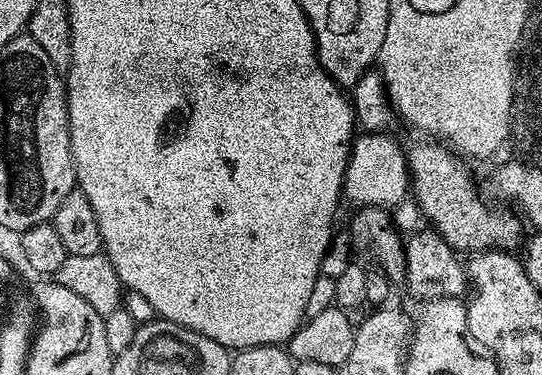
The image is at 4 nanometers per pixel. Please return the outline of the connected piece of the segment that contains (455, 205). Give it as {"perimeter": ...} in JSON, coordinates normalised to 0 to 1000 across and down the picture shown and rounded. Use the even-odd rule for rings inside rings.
{"perimeter":[[[775,373],[762,400],[751,403],[756,456],[756,507],[771,544],[777,573],[792,581],[795,600],[841,672],[884,672],[887,667],[950,669],[952,653],[969,632],[969,595],[950,568],[913,560],[886,531],[871,475],[863,467],[858,424],[821,395],[804,373]]]}

